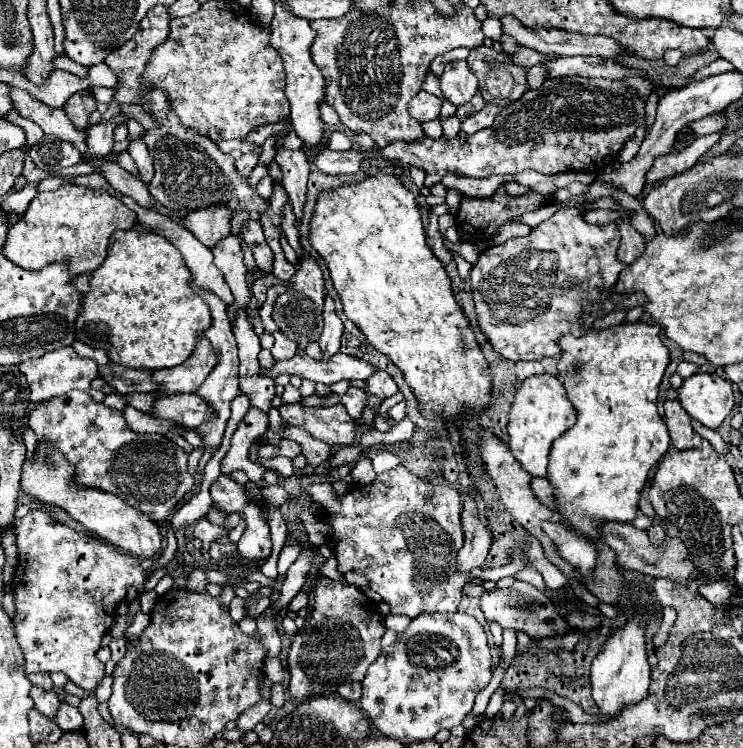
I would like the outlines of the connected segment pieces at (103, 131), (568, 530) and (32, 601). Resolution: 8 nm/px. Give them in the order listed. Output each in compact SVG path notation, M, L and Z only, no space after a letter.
M121 111L119 115L111 117L109 121L101 121L97 125L91 125L87 131L87 153L83 155L83 161L95 161L101 157L107 157L113 151L115 145L115 127L121 123L127 123L129 117Z
M635 321L635 323L621 323L621 325L615 325L615 327L609 327L609 329L587 329L585 335L581 337L575 337L571 333L563 335L561 337L561 357L557 359L557 373L563 381L563 387L567 391L567 399L573 403L573 407L577 409L577 421L575 425L565 433L561 435L559 439L553 441L553 449L551 449L551 455L549 455L549 481L551 485L555 487L555 495L557 495L557 503L561 505L559 507L559 513L563 517L563 523L543 523L543 531L549 535L549 539L553 539L553 543L557 545L557 551L559 555L569 561L573 567L577 567L583 575L591 575L593 573L593 567L595 567L595 559L597 559L597 549L595 549L595 541L599 541L599 527L605 523L605 521L617 521L617 523L631 523L635 519L635 513L639 509L639 497L641 497L641 491L645 487L645 481L647 481L647 473L653 465L657 465L661 461L661 457L669 451L671 447L671 437L669 437L669 431L667 431L667 425L665 421L661 419L661 415L657 413L657 391L659 391L659 383L663 379L663 373L669 365L669 349L663 345L661 337L659 337L659 325L647 325L643 321Z
M31 511L27 513L23 519L15 519L15 535L17 535L17 547L19 547L19 565L15 569L15 585L13 585L13 593L15 593L15 631L17 631L17 641L25 653L25 671L27 673L39 673L39 671L61 671L65 673L75 685L87 689L87 691L95 691L97 685L101 683L103 675L105 675L105 665L97 659L97 651L101 647L101 639L103 635L109 631L109 627L115 623L115 615L117 615L117 603L121 599L125 599L125 593L127 593L127 587L143 587L145 585L145 575L151 573L153 569L149 571L143 571L139 561L131 555L125 555L125 553L119 553L117 547L109 545L109 543L103 543L95 537L89 537L89 535L83 535L83 533L75 533L75 529L55 521L49 513L45 511Z

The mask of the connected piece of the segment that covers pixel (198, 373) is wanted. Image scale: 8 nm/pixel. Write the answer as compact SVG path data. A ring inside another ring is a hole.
M203 335L197 337L197 347L193 355L179 367L169 367L169 371L153 371L153 381L161 385L157 395L173 395L173 393L195 393L201 383L209 377L209 371L217 365L217 357L213 357L213 347L209 339Z

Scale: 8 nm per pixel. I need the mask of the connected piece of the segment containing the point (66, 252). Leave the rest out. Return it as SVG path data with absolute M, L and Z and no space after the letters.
M79 185L59 187L57 191L37 193L25 211L25 217L9 227L3 255L29 271L67 261L67 269L73 277L91 273L105 261L109 237L117 229L133 229L135 219L131 209L105 191L93 191Z

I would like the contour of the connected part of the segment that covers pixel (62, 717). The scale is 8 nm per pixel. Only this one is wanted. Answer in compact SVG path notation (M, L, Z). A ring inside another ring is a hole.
M61 701L61 707L57 709L57 719L55 723L63 729L63 731L77 731L83 725L83 717L79 713L77 707L67 705L65 701Z

